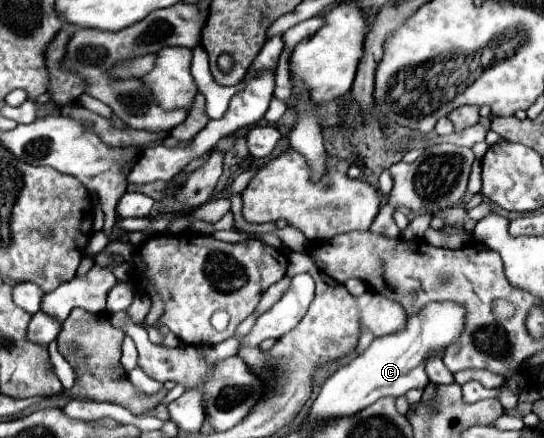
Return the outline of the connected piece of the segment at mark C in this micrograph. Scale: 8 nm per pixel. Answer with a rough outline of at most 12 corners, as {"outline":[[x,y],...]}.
{"outline":[[427,303],[323,385],[311,421],[427,385],[467,311]]}

